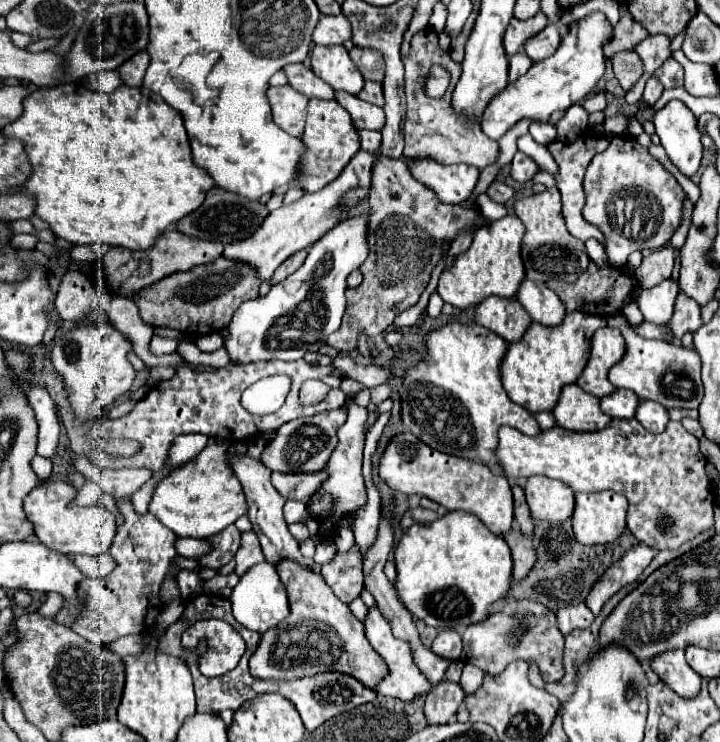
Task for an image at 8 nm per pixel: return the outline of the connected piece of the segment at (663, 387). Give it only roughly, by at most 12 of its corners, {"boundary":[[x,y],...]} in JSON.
{"boundary":[[623,314],[607,317],[628,352],[616,388],[664,408],[702,402],[696,350],[646,340]]}

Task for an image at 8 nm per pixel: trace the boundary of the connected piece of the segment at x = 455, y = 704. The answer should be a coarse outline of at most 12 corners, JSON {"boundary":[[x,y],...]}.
{"boundary":[[442,680],[426,696],[428,724],[448,724],[456,716],[464,690]]}

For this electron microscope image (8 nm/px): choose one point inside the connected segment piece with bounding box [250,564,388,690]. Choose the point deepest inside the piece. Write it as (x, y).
(320, 634)

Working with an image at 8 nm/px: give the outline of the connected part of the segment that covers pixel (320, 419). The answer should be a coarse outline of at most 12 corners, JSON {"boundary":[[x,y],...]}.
{"boundary":[[346,408],[278,428],[262,462],[316,472],[338,444]]}

